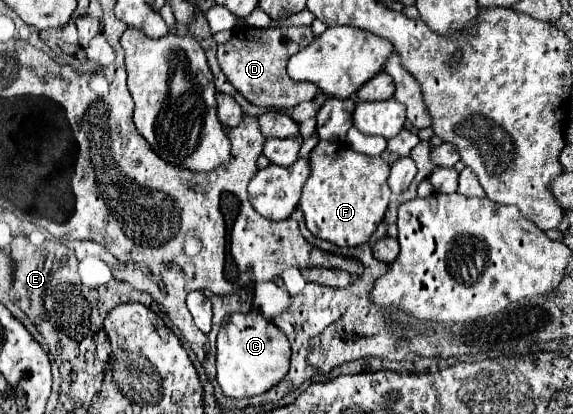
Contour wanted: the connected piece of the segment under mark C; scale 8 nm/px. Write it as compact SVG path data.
M260 311L232 313L220 327L218 333L218 383L228 397L250 397L272 389L286 373L290 365L290 343L284 331L272 321L262 317Z

